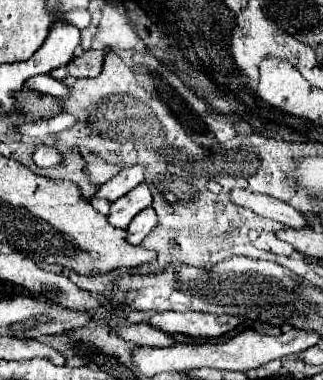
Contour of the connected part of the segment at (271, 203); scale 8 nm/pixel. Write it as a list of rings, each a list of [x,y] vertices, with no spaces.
[[[231,189],[229,191],[229,199],[231,203],[239,205],[239,207],[247,207],[251,211],[255,211],[257,215],[261,217],[267,217],[267,219],[273,219],[273,221],[279,221],[283,223],[285,227],[293,227],[293,229],[301,229],[307,225],[305,217],[293,209],[291,205],[275,199],[275,197],[269,197],[269,195],[259,195],[259,193],[253,193],[249,189]]]

